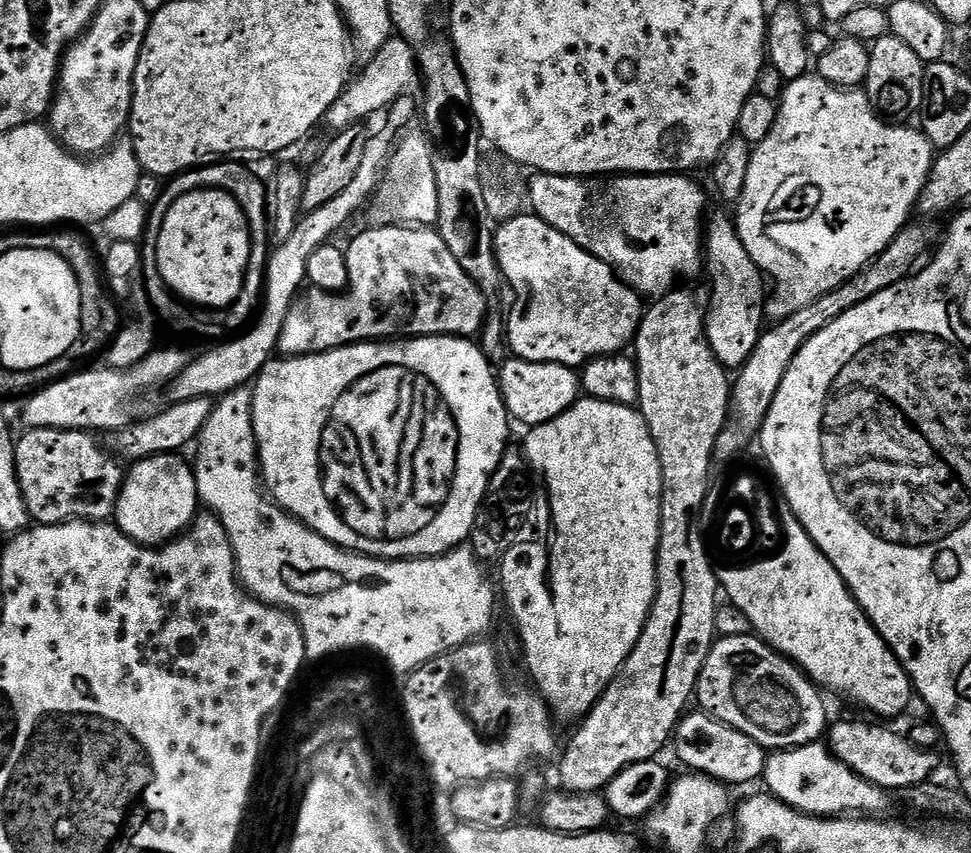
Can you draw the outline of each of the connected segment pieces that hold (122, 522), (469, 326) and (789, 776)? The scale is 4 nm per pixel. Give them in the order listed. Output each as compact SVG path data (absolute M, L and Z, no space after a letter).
M167 452L166 454L151 456L145 460L135 461L127 469L124 484L120 488L120 496L116 500L114 523L134 542L145 546L159 546L168 543L170 540L175 540L180 533L187 532L191 528L192 521L198 515L196 473L193 465L189 461L187 464L182 457L183 455Z
M388 222L384 228L368 228L346 244L350 287L341 292L324 292L321 288L305 291L286 314L278 343L281 357L309 356L311 352L328 352L348 344L384 342L389 338L418 336L462 336L472 338L484 325L486 301L476 285L450 254L450 246L432 226L405 226Z
M820 742L803 744L797 748L781 748L773 751L764 767L762 780L763 783L768 783L767 791L771 795L778 797L784 804L798 809L805 815L821 818L849 814L884 814L887 813L884 811L888 808L888 799L890 800L889 793L885 789L858 778L858 774L854 774L854 770L850 770L850 766L838 762L834 758L832 751Z

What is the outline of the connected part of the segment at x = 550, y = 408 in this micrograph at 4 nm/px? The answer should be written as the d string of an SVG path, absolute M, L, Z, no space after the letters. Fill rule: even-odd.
M519 358L505 359L498 368L500 397L504 399L504 408L509 417L520 424L535 426L545 424L558 418L566 410L575 406L581 399L582 385L577 369L568 368L565 364L550 362L530 362Z

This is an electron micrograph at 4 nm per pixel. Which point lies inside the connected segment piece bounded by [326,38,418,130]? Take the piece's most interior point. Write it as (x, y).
(388, 76)

